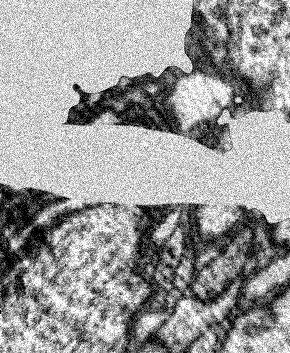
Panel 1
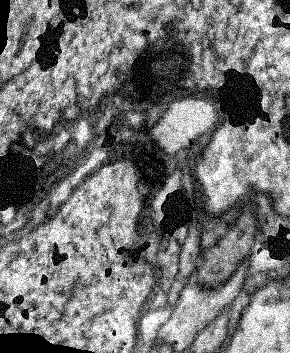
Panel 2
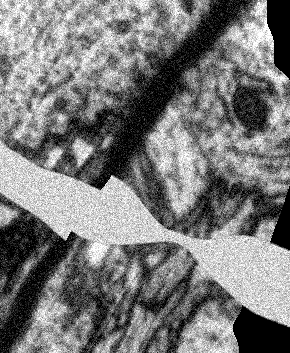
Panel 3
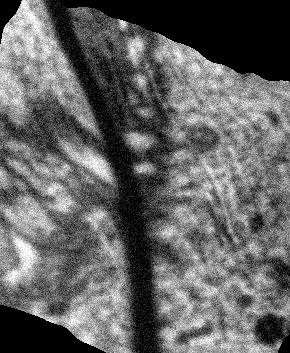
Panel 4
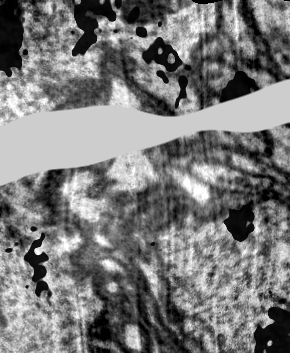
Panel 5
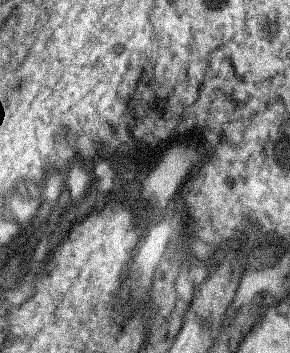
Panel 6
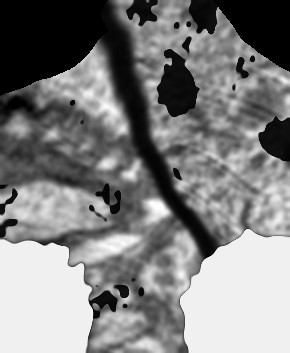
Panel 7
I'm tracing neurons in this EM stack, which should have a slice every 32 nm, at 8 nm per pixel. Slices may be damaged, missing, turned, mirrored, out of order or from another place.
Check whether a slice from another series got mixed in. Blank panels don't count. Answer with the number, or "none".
none

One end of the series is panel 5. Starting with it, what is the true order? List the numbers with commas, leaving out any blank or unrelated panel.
5, 1, 2, 3, 6, 4, 7

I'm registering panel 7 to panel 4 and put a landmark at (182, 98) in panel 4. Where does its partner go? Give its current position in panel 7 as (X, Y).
(103, 93)

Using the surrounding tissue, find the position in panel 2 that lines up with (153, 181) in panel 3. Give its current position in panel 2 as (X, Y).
(195, 190)

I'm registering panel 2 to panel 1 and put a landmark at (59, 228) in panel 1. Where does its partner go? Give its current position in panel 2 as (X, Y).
(68, 201)

